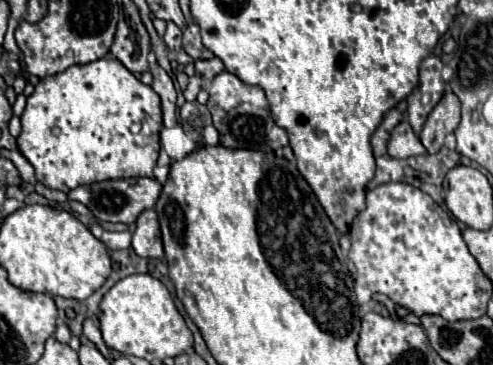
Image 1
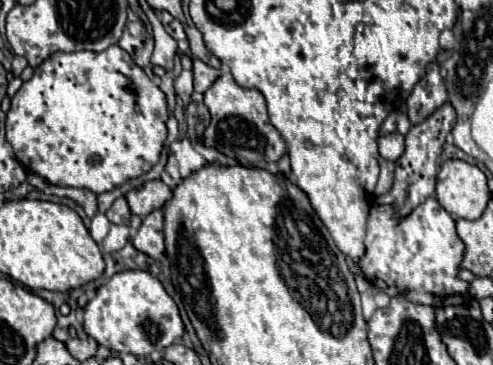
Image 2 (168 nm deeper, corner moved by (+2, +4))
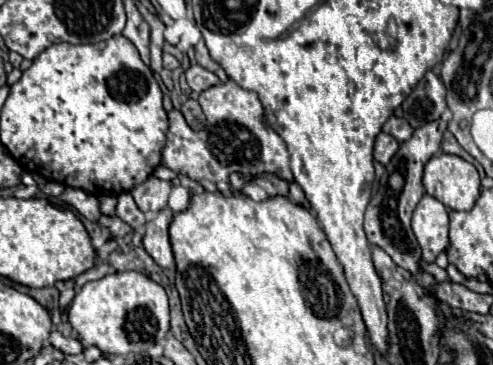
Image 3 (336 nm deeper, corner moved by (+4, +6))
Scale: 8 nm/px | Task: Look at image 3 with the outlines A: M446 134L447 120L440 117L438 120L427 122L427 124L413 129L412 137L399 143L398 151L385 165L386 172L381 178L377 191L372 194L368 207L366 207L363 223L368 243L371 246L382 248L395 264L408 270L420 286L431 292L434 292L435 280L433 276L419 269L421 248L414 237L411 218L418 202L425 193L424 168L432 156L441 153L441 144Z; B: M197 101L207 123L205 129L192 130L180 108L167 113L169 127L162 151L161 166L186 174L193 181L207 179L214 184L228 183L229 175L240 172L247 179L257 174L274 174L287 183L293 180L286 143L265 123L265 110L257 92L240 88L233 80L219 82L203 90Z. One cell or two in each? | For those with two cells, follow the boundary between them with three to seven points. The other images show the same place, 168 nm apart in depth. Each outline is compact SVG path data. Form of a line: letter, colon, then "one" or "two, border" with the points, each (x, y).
A: one
B: one

